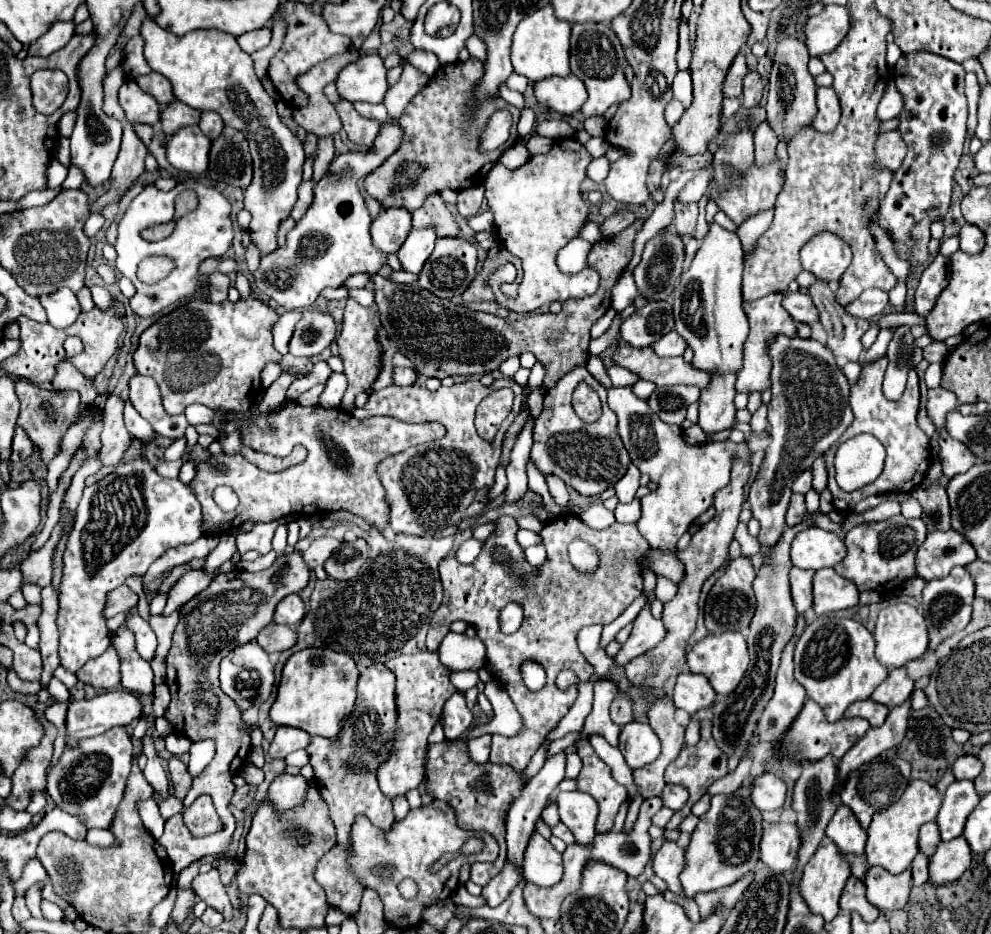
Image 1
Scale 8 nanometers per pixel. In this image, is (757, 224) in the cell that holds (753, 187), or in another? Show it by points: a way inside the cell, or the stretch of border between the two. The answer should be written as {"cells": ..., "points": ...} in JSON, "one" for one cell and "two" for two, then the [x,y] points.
{"cells":"two","points":[[737,226],[743,225],[750,217],[752,217],[752,215],[758,213],[758,211],[761,211],[765,208],[774,209]]}

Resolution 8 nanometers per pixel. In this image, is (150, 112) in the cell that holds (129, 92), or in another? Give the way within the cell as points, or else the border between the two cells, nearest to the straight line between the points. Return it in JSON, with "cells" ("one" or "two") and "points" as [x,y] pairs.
{"cells":"one","points":[[145,102]]}

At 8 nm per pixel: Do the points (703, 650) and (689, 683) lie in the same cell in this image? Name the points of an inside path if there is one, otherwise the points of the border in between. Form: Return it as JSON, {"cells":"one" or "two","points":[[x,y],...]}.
{"cells":"two","points":[[687,670],[689,672],[700,674],[701,676],[706,677],[706,679],[709,681],[709,684],[712,684],[713,692],[716,692],[718,697]]}

